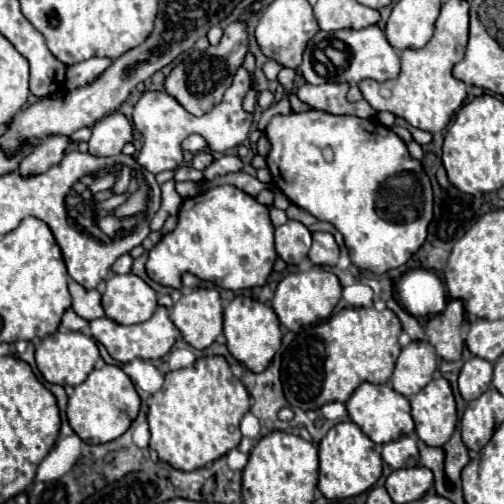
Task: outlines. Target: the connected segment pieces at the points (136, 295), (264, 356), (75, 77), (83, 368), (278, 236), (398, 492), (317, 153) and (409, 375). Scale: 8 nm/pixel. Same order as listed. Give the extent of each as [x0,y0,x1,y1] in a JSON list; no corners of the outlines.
[[102,273,158,325],[224,295,282,373],[66,57,112,89],[36,331,100,385],[274,219,310,265],[386,465,434,503],[266,109,432,275],[390,341,436,397]]

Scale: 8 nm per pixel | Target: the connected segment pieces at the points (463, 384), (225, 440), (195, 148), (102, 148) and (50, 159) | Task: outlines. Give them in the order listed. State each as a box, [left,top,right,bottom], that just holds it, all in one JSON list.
[[458,357,492,401],[148,355,250,471],[182,135,206,153],[88,113,132,157],[18,135,68,177]]

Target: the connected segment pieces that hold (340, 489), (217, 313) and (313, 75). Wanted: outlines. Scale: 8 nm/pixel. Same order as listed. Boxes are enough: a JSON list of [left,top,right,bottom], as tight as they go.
[[318,421,382,499],[170,289,222,349],[300,25,400,85]]

